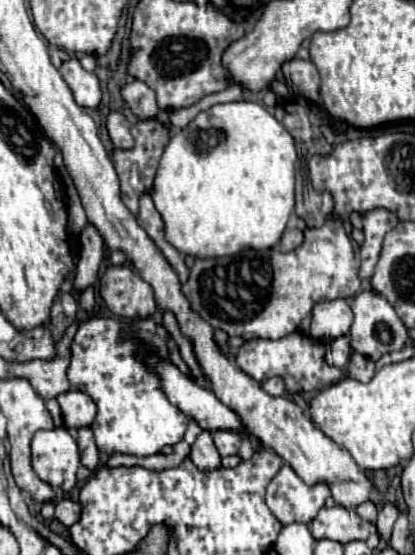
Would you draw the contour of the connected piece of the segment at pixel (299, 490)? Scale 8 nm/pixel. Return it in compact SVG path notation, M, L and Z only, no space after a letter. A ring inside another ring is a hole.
M282 465L266 491L266 503L282 525L294 521L310 523L328 497L328 485L306 485L290 465Z

